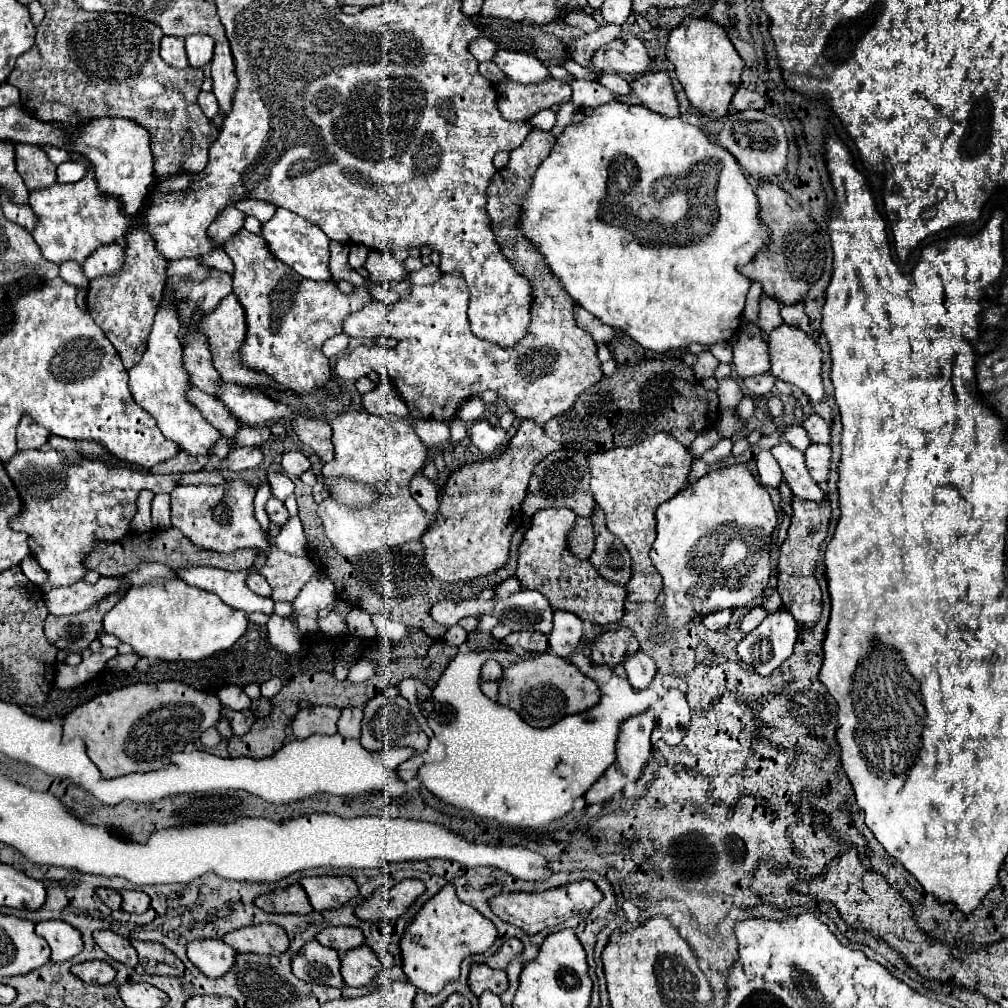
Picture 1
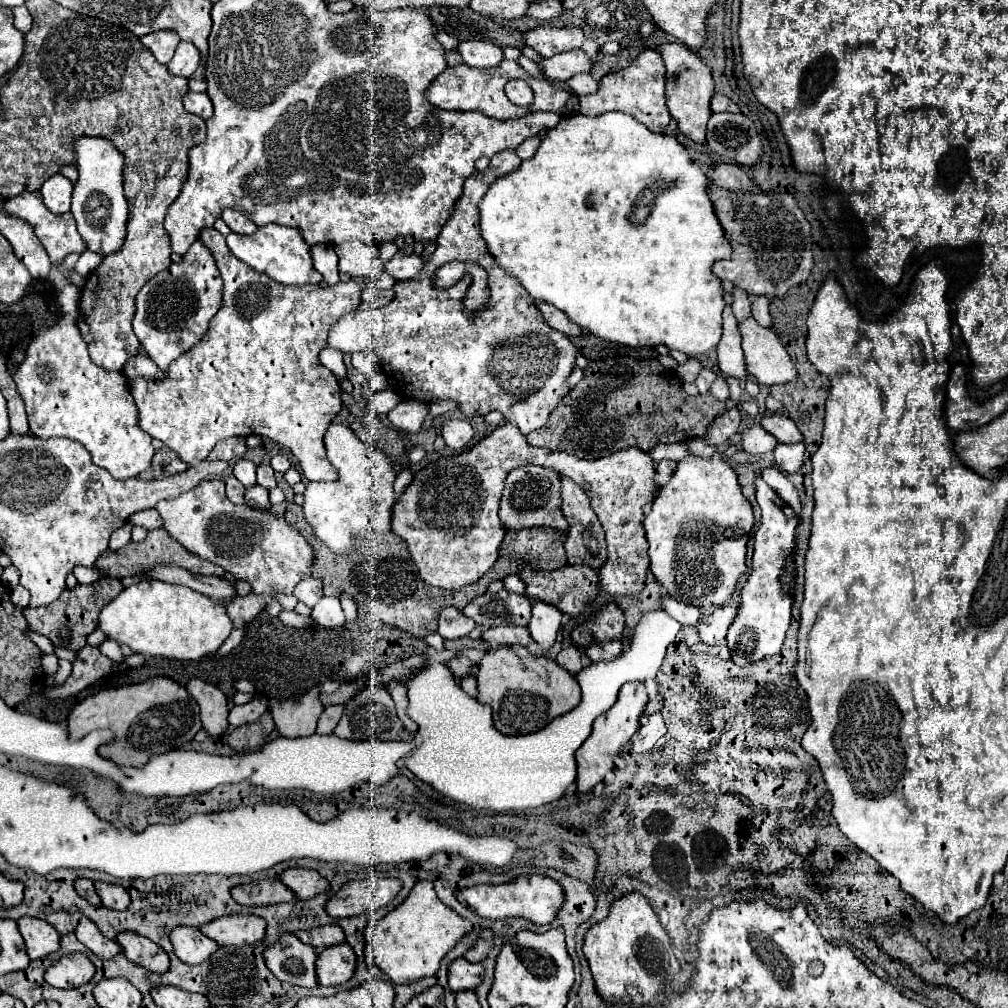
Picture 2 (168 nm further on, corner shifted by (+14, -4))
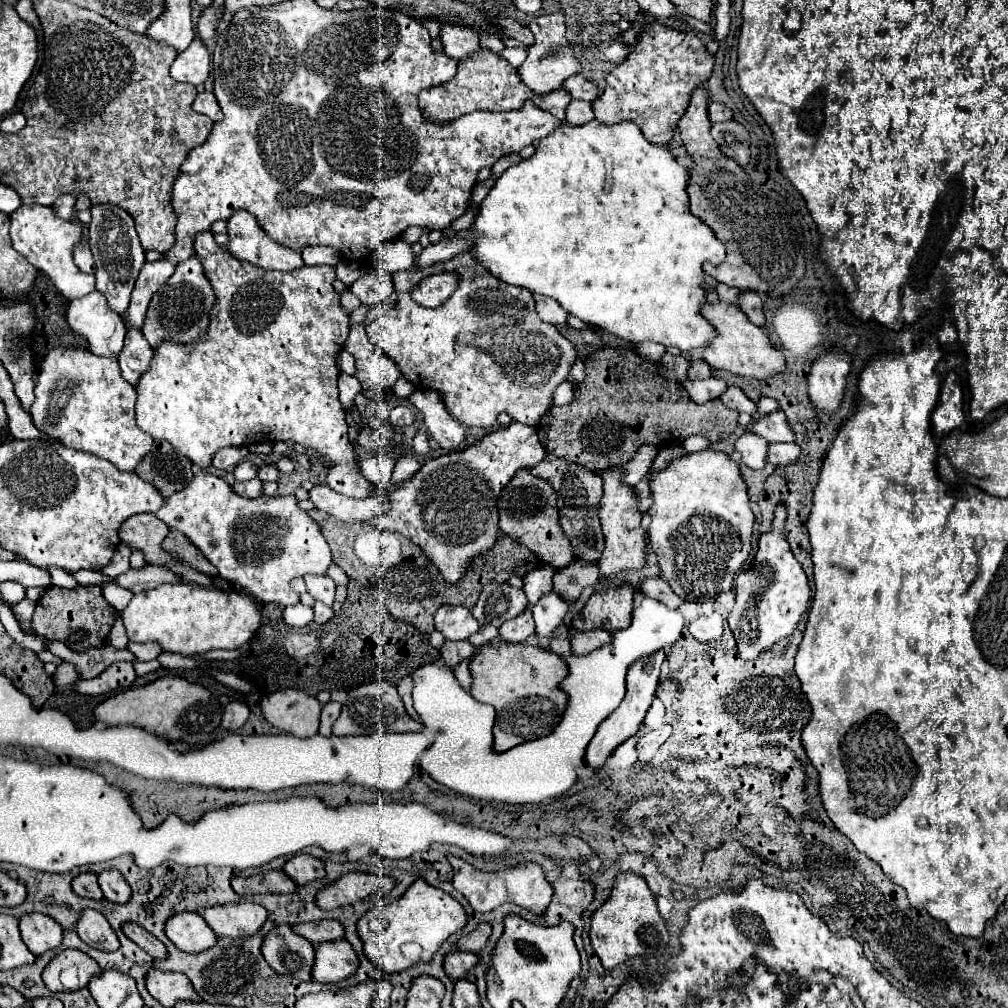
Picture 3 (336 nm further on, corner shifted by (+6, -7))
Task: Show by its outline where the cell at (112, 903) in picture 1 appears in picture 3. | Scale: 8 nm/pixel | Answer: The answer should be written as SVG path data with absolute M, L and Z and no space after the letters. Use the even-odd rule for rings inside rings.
M81 873L79 877L73 879L73 891L79 897L87 897L87 899L103 899L101 887L97 885L97 875L95 873Z

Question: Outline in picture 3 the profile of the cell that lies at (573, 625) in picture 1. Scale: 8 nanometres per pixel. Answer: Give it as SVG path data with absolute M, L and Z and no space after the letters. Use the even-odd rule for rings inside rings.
M553 591L547 593L545 597L541 597L539 603L531 607L535 625L537 625L537 635L539 637L551 637L553 631L563 623L567 607L569 605Z

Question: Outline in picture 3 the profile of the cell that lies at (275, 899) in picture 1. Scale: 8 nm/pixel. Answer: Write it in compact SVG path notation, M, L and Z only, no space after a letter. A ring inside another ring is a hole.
M267 871L263 875L255 875L251 879L245 879L241 883L241 877L235 877L231 881L233 889L239 893L241 885L243 889L247 889L249 893L277 893L277 895L289 895L293 891L297 891L295 881L291 881L283 871Z

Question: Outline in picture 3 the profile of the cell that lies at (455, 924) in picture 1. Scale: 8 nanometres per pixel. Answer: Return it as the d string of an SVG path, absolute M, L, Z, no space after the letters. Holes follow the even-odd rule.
M417 879L399 901L381 909L373 909L365 917L361 917L361 921L357 923L357 931L365 943L365 953L369 955L369 959L387 975L393 975L409 967L415 967L417 963L431 961L437 949L443 945L443 941L459 933L465 925L465 909L451 895L429 885L425 879ZM369 927L383 929L373 931Z

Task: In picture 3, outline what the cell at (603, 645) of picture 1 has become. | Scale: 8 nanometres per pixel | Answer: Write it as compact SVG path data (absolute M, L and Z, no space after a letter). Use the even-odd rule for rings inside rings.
M605 589L601 593L593 593L583 611L573 619L573 627L577 631L593 631L603 629L615 633L631 625L631 609L633 609L633 589Z

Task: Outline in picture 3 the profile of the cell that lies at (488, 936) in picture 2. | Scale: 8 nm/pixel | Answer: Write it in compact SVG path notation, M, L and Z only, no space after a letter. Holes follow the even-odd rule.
M481 923L473 933L469 933L467 937L461 937L461 939L457 941L457 945L459 945L459 949L461 949L461 951L479 953L481 949L485 949L485 945L487 945L489 937L491 937L491 925Z

